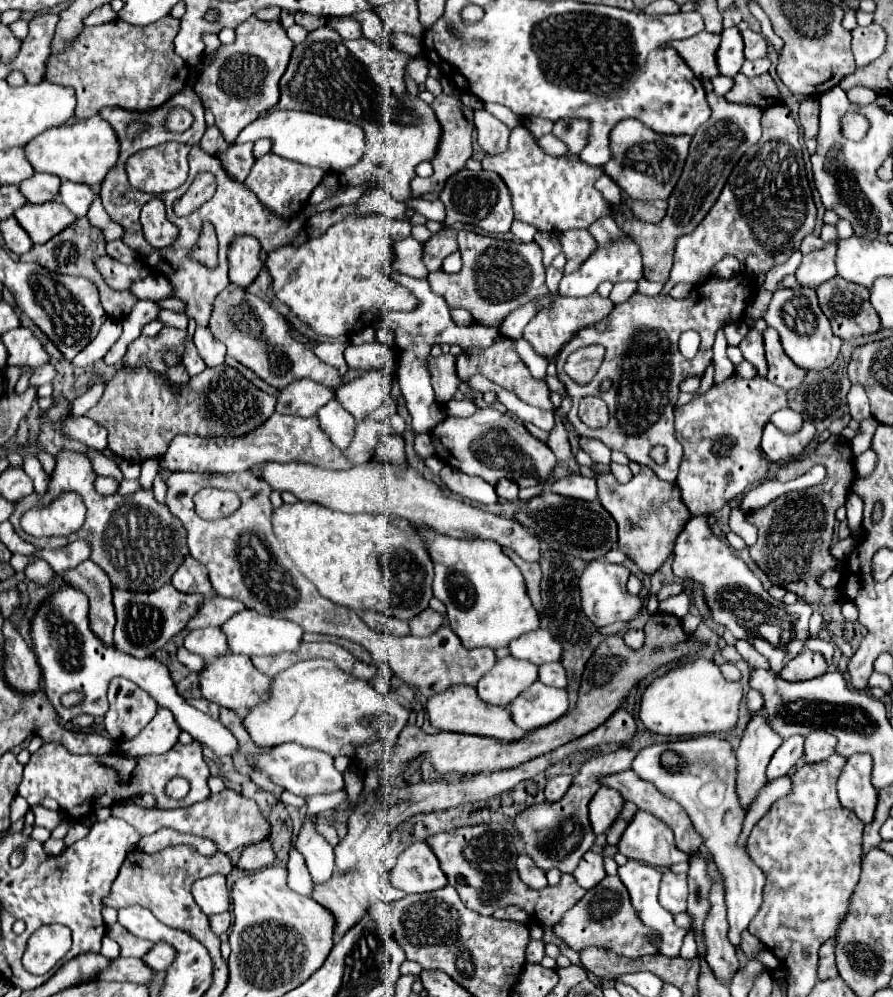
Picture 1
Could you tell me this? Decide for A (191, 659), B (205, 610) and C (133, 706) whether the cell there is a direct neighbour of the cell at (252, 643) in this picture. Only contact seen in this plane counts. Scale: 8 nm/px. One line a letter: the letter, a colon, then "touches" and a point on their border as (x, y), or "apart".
A: apart
B: touches (231, 616)
C: apart

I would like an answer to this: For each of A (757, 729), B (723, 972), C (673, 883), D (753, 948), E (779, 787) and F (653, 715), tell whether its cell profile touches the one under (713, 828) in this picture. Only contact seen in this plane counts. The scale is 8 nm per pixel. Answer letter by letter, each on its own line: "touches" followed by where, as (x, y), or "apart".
A: touches (735, 785)
B: touches (726, 917)
C: apart
D: touches (741, 939)
E: touches (739, 835)
F: touches (694, 735)

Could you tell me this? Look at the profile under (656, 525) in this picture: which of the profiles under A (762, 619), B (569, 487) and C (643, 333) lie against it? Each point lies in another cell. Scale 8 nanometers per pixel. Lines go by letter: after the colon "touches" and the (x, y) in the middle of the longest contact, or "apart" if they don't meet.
A: touches (678, 535)
B: touches (597, 489)
C: touches (656, 475)

